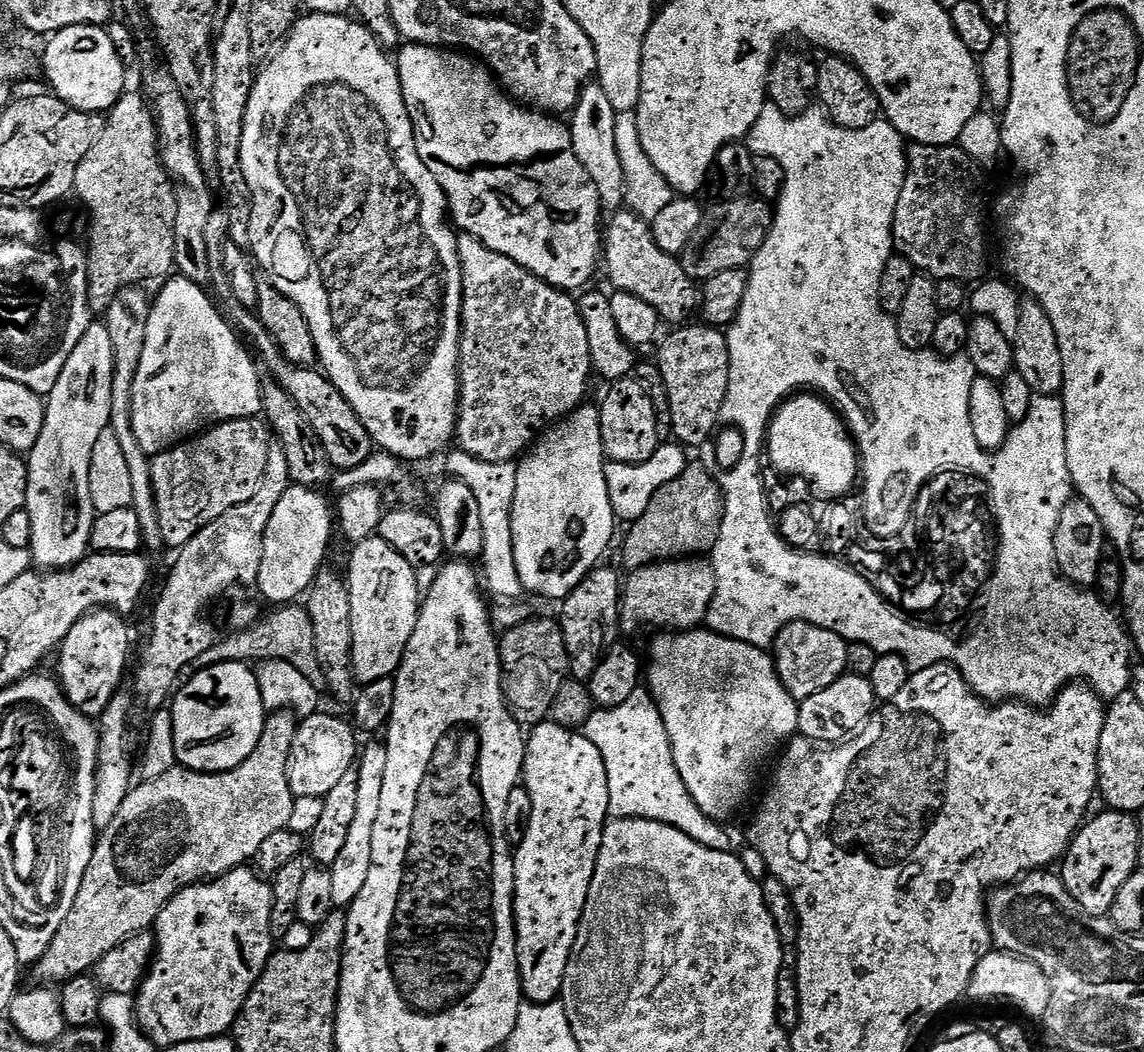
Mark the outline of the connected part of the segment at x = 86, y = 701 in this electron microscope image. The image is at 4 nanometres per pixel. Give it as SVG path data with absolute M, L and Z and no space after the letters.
M93 609L71 627L58 649L59 684L69 701L86 708L89 717L100 716L121 689L130 654L130 630L126 622L115 609Z

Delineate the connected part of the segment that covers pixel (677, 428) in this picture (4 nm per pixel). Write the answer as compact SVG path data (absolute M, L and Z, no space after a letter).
M699 325L677 327L658 350L658 368L668 398L673 437L688 448L699 448L713 437L730 385L726 334L717 327Z

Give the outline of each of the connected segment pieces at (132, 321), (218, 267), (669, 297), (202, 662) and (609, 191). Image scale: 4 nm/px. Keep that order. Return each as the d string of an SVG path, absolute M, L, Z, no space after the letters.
M129 286L109 301L109 308L106 314L105 333L112 341L114 350L114 374L111 392L111 416L110 425L122 447L130 481L132 482L132 505L131 508L138 516L140 522L143 545L152 550L163 549L164 543L157 516L157 506L151 482L151 459L142 450L138 440L134 437L132 424L132 390L134 378L137 377L138 365L142 358L142 351L146 344L146 327L149 325L149 314L151 312L151 299L141 287Z
M215 210L207 215L207 225L205 227L205 241L207 262L210 264L211 291L215 301L221 311L221 315L239 333L246 338L251 338L263 367L270 370L269 375L277 384L280 384L284 390L295 400L295 404L302 414L306 415L307 421L314 427L319 436L320 444L326 450L328 460L333 469L344 471L360 466L362 462L368 459L374 451L374 443L370 436L370 431L359 419L359 416L353 410L351 404L334 387L329 378L321 371L311 367L298 366L290 364L283 355L279 345L269 334L269 331L263 325L263 322L257 316L255 311L242 306L238 301L234 290L232 290L231 281L225 272L225 244L228 241L228 223L225 214L221 210Z
M620 210L613 216L604 234L604 266L606 262L612 288L644 300L663 321L674 322L672 324L685 321L688 312L697 309L700 292L695 281L686 274L683 263L675 255L660 250L649 221L631 210Z
M287 604L272 611L274 612L268 618L257 619L251 627L235 631L234 638L219 639L210 650L194 660L191 669L199 672L212 665L224 664L227 661L247 664L250 660L256 660L255 662L280 660L292 665L293 668L306 676L306 680L313 685L316 691L321 694L325 693L328 690L328 684L317 658L314 626L307 609L298 604Z
M588 82L579 91L574 109L570 112L570 127L574 153L585 167L586 174L597 187L601 209L616 210L621 207L625 197L622 165L618 160L617 143L614 138L614 126L617 112L599 82Z

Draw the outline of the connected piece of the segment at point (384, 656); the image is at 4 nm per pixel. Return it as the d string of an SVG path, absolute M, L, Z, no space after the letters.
M373 534L355 543L348 558L346 581L350 598L352 646L351 654L355 673L372 672L372 680L391 677L400 667L401 658L417 625L417 614L422 603L422 588L418 586L417 569L407 562L403 553L384 538Z

